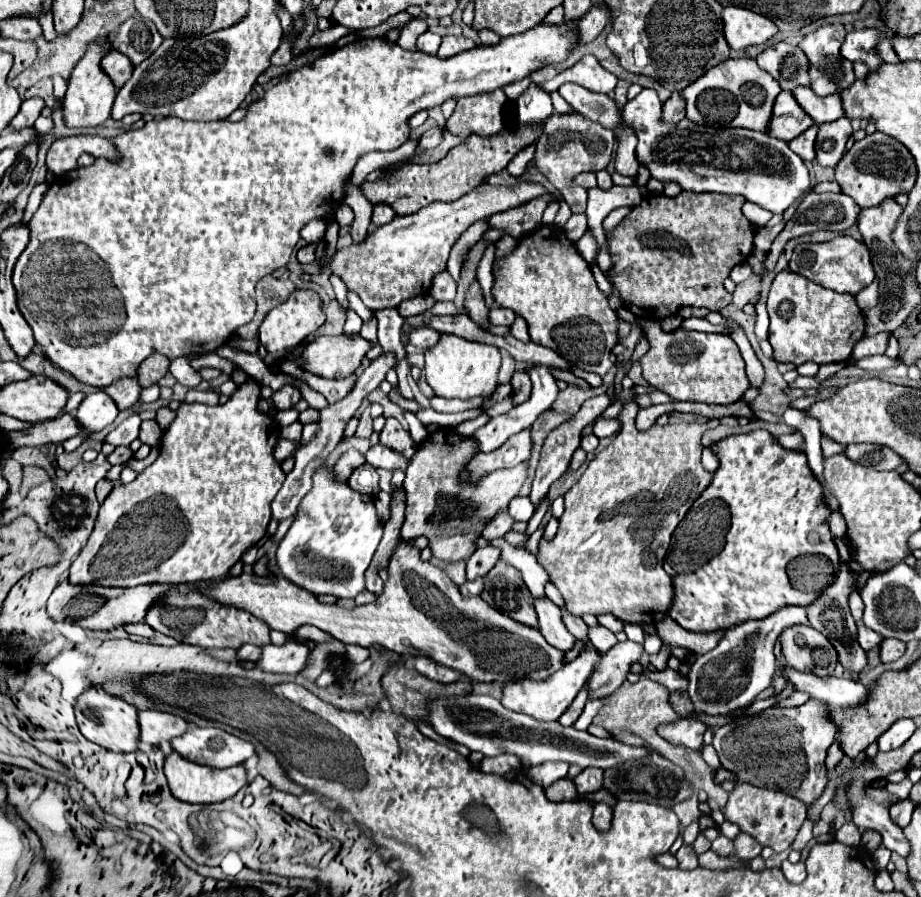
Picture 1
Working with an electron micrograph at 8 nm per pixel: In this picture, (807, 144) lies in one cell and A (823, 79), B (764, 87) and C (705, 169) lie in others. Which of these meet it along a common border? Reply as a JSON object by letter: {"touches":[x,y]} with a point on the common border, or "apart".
{"A":"apart","B":"apart","C":{"touches":[795,152]}}

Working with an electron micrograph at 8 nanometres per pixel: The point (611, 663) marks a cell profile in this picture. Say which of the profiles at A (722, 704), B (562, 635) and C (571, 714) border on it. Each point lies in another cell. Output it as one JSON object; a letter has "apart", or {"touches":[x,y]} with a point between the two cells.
{"A":"apart","B":"apart","C":{"touches":[589,689]}}

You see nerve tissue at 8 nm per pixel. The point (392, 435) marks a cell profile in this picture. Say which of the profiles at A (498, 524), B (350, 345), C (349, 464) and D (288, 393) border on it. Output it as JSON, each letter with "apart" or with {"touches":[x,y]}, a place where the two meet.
{"A":"apart","B":"apart","C":"apart","D":"apart"}

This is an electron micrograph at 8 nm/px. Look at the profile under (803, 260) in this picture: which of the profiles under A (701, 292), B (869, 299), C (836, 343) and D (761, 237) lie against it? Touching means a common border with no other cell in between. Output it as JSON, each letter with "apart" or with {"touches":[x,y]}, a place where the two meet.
{"A":"apart","B":{"touches":[866,286]},"C":{"touches":[820,284]},"D":"apart"}

